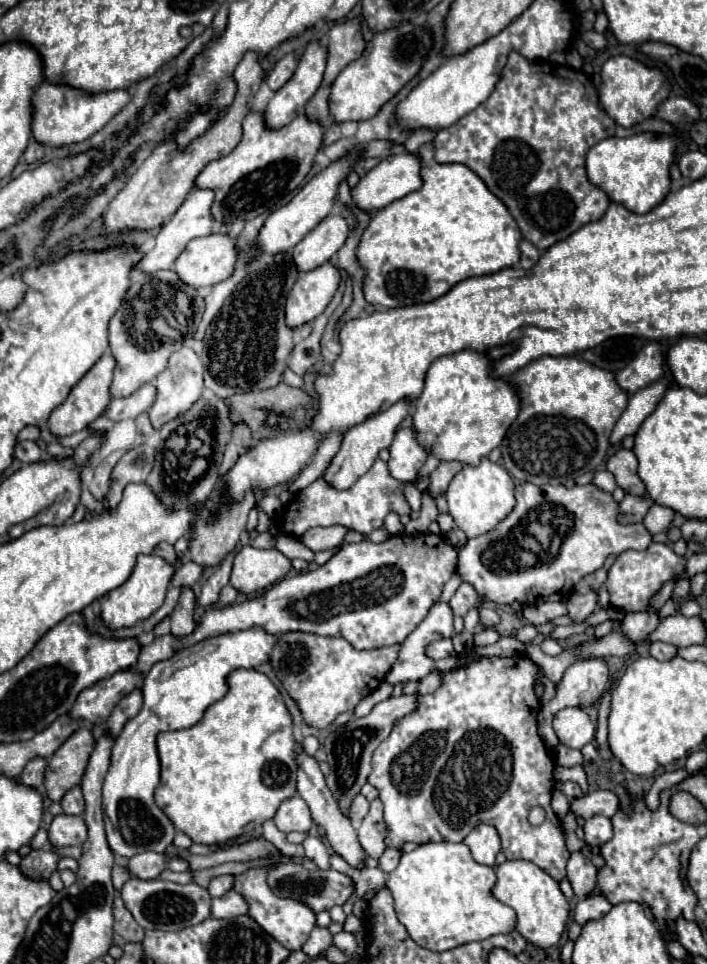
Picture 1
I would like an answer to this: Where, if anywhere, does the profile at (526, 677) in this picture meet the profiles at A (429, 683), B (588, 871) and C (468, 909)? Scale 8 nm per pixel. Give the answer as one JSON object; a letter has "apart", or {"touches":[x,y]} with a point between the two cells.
{"A":{"touches":[436,688]},"B":{"touches":[566,865]},"C":{"touches":[441,841]}}

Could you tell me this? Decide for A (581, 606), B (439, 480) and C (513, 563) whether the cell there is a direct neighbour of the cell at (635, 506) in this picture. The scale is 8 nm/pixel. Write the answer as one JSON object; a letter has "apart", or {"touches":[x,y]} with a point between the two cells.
{"A":"apart","B":"apart","C":{"touches":[621,523]}}

